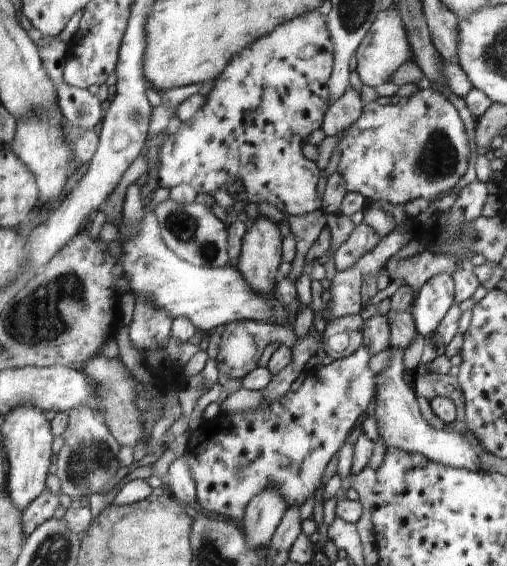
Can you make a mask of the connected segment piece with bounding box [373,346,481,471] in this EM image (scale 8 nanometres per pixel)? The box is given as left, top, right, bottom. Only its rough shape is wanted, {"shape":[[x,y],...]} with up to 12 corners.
{"shape":[[403,350],[375,384],[385,445],[480,471],[468,438],[436,430],[404,381]]}

